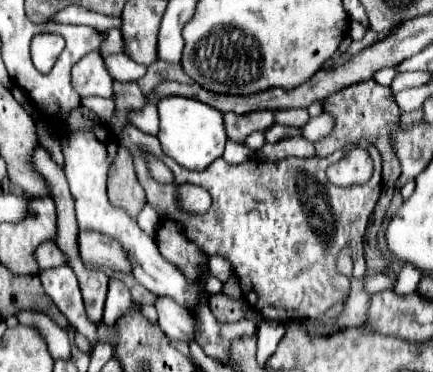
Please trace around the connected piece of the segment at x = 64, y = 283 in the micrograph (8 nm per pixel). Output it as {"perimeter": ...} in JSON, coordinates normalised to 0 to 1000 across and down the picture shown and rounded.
{"perimeter":[[[145,710],[132,720],[104,726],[90,747],[95,747],[104,785],[113,790],[122,817],[132,823],[145,849],[159,860],[159,871],[203,909],[212,930],[206,944],[210,952],[226,919],[224,887],[219,874],[201,866],[201,855],[196,855],[201,844],[196,844],[192,801],[169,726]]]}

